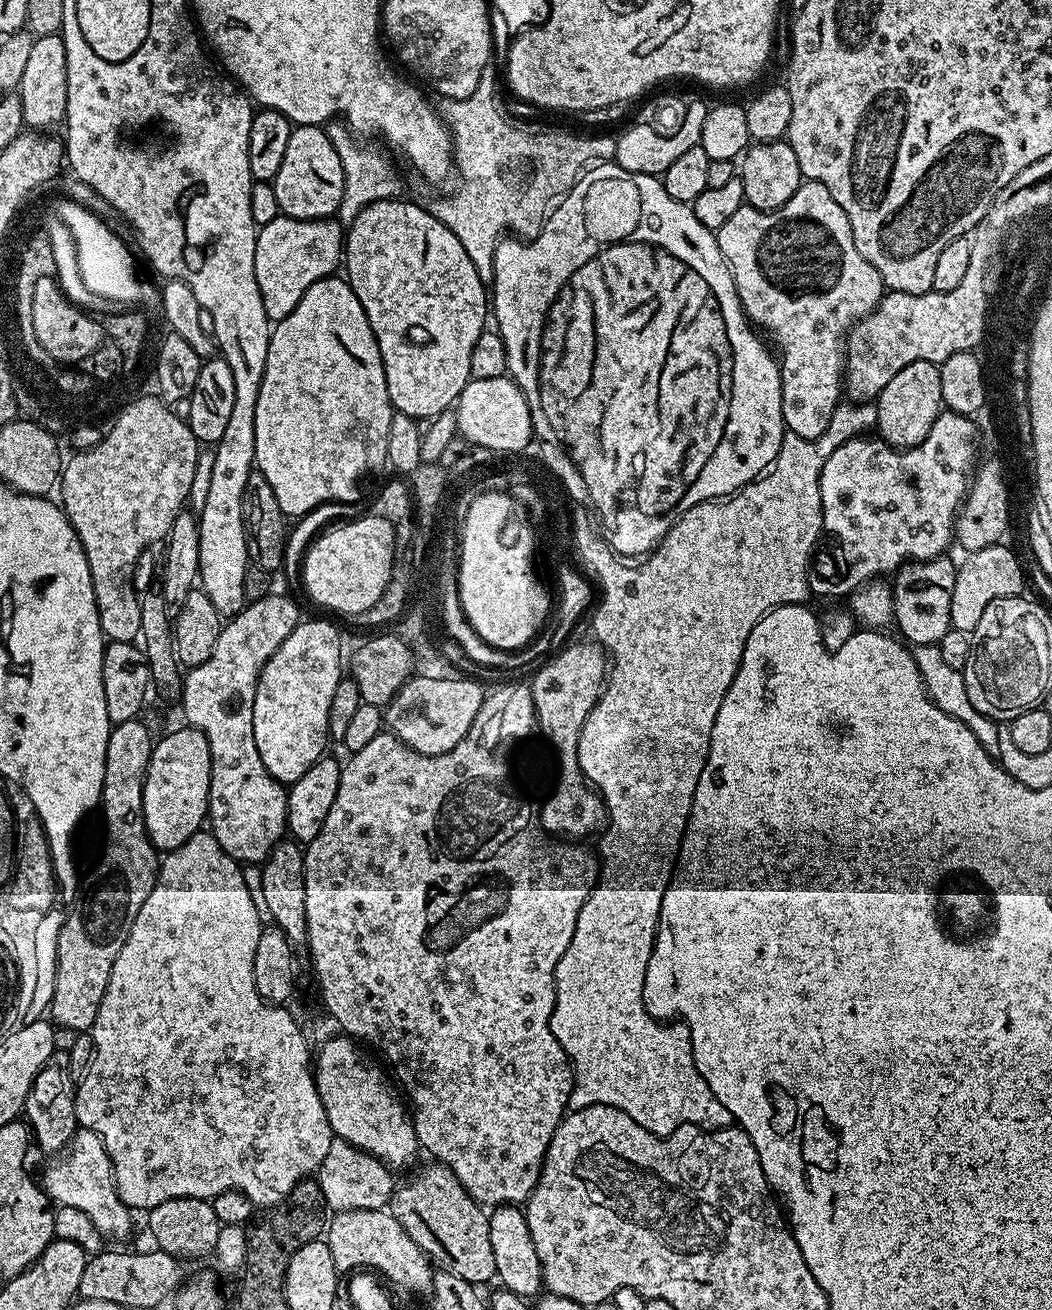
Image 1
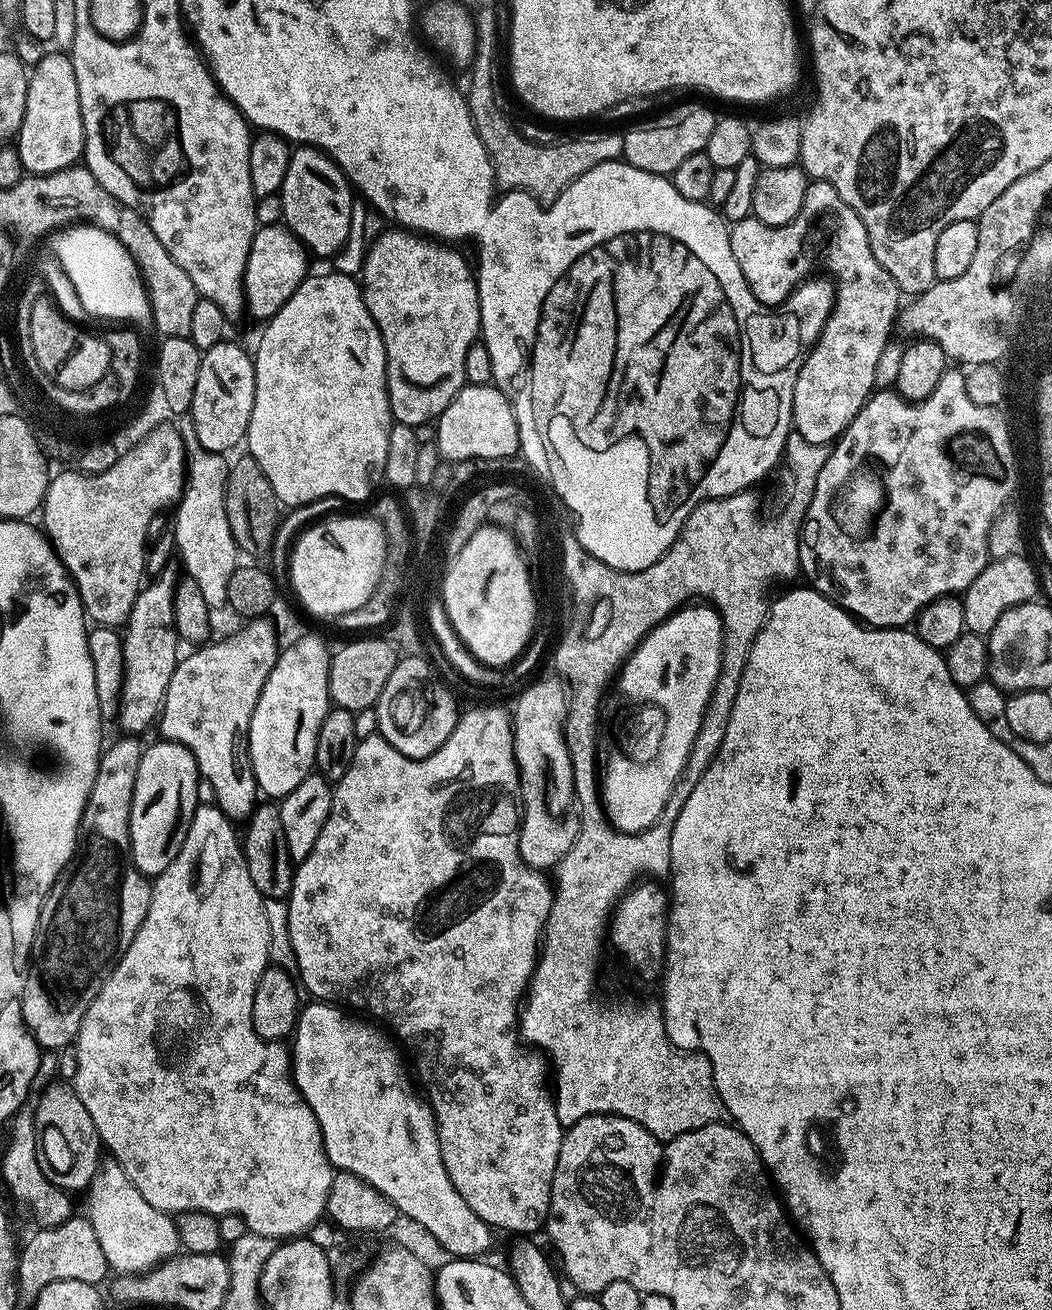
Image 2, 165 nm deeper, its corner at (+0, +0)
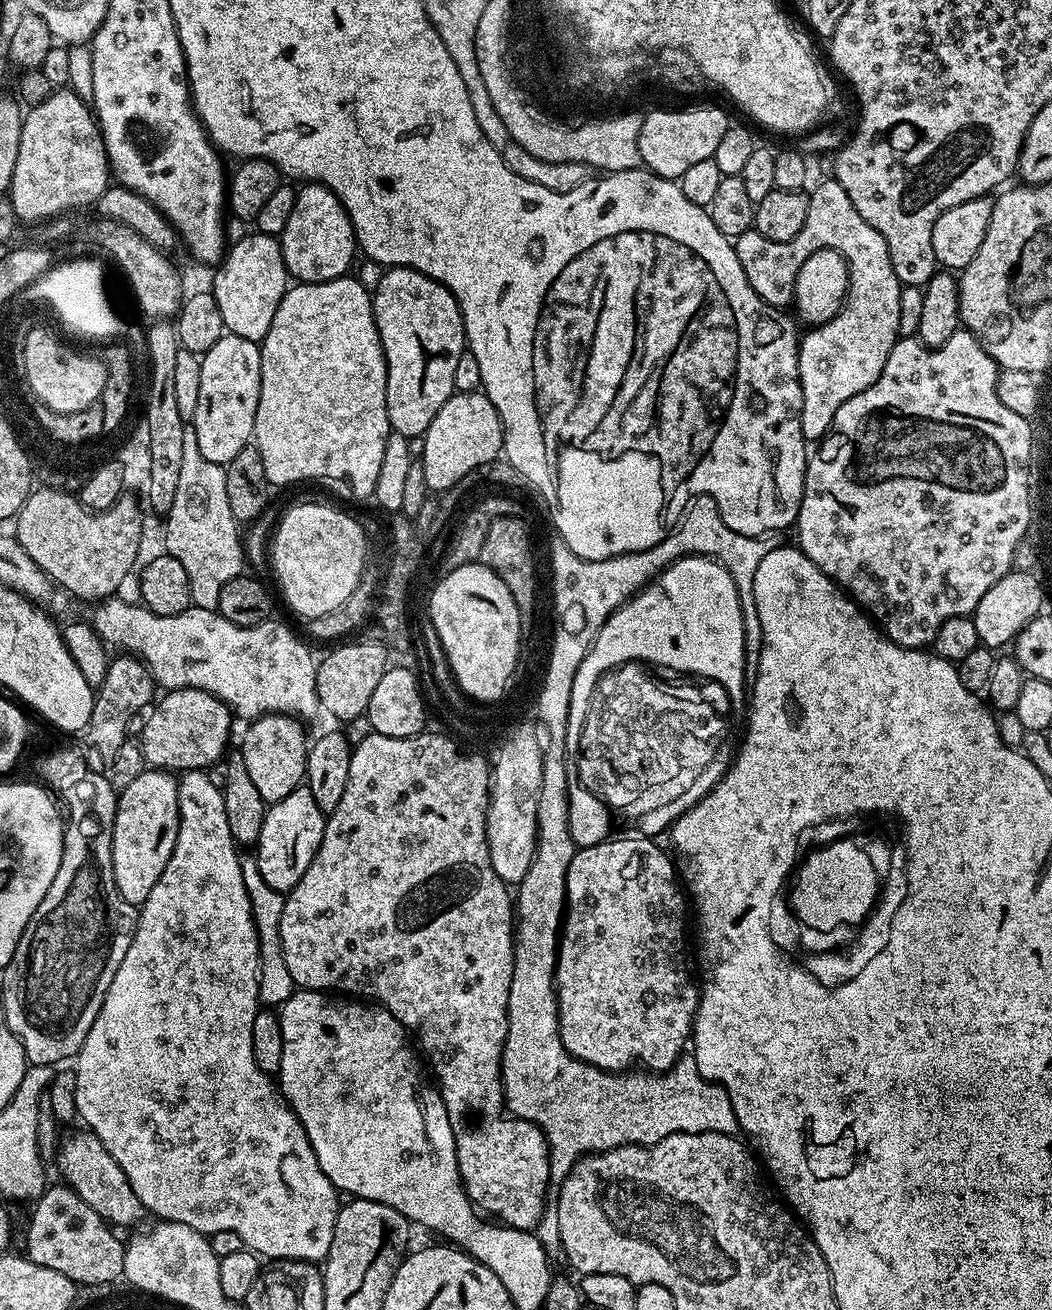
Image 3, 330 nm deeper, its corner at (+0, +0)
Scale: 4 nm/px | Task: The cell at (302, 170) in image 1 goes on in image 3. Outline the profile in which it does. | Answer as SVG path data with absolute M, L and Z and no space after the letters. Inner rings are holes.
M308 182L297 191L294 210L286 221L286 230L280 232L278 239L289 277L302 284L330 282L349 275L348 267L358 256L350 218L342 202L325 184Z

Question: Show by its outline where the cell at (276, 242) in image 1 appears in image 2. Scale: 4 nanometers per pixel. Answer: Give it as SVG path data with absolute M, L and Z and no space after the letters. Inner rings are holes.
M269 224L257 227L250 254L244 271L244 298L246 301L246 312L250 317L267 322L272 319L282 306L298 290L298 286L310 275L308 268L310 253L293 232L280 224Z

